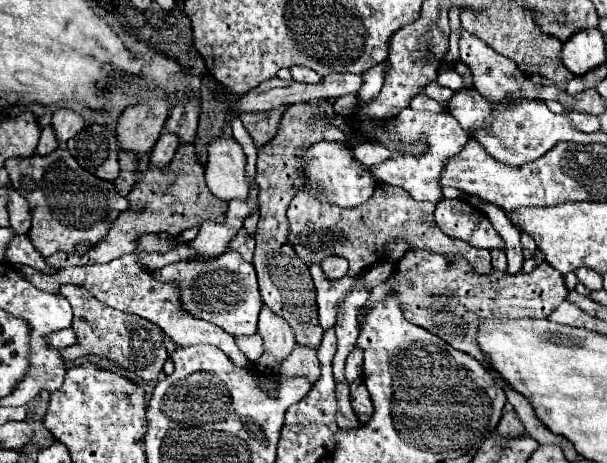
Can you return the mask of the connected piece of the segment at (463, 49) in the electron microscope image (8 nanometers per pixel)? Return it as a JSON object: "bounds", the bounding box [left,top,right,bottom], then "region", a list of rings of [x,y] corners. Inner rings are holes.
{"bounds":[460,29,556,105],"region":[[[460,29],[460,61],[464,65],[468,65],[468,69],[472,71],[472,77],[474,77],[474,89],[478,89],[490,101],[490,105],[514,101],[514,99],[520,99],[520,97],[534,97],[534,99],[542,99],[542,101],[554,99],[556,101],[556,87],[538,87],[538,85],[534,85],[528,77],[524,77],[516,69],[514,61],[510,61],[504,55],[498,55],[484,41],[480,41],[478,37],[470,35],[464,29]]]}

